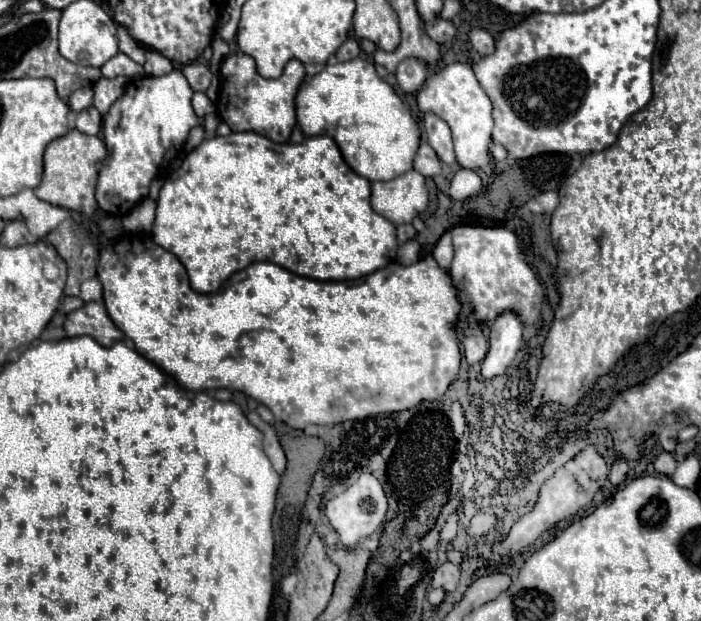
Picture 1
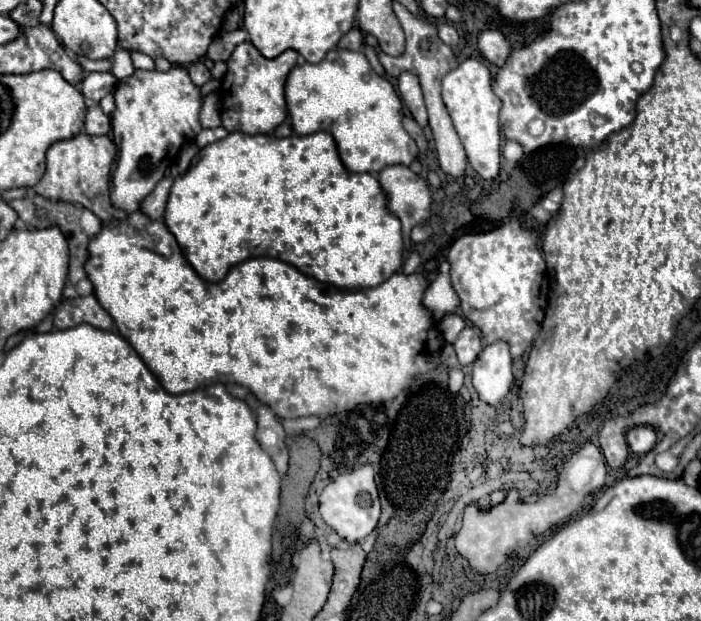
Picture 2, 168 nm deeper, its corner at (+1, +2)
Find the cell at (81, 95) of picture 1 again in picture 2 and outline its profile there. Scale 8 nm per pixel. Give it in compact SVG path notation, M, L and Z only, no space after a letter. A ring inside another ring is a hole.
M89 73L81 83L81 95L95 103L101 101L107 93L113 93L117 79L111 73Z

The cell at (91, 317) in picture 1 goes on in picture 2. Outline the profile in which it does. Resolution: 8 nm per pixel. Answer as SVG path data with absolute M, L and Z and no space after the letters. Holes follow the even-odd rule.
M93 295L63 301L55 309L53 323L55 323L55 329L69 329L81 323L93 325L103 331L109 331L113 327L113 319L109 317L109 313L105 313L105 309L99 305L99 301Z

